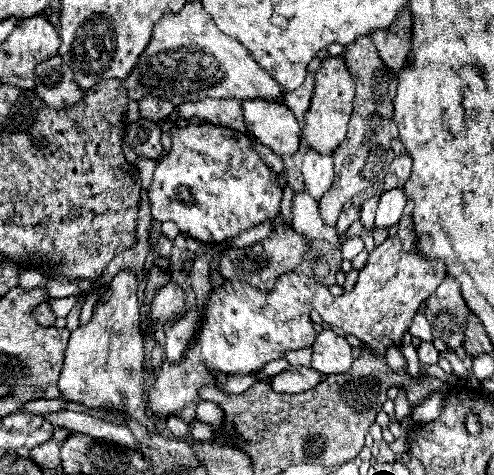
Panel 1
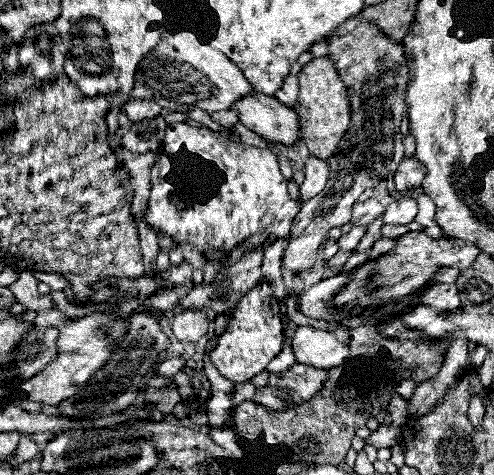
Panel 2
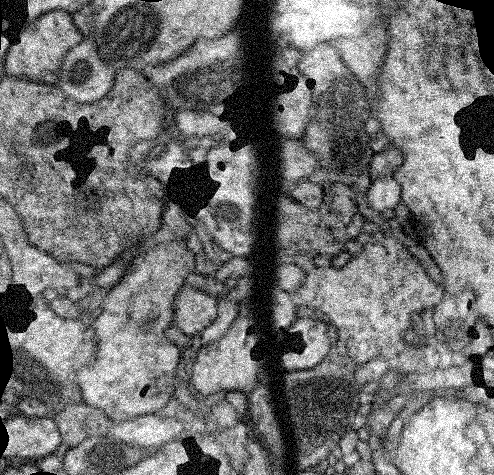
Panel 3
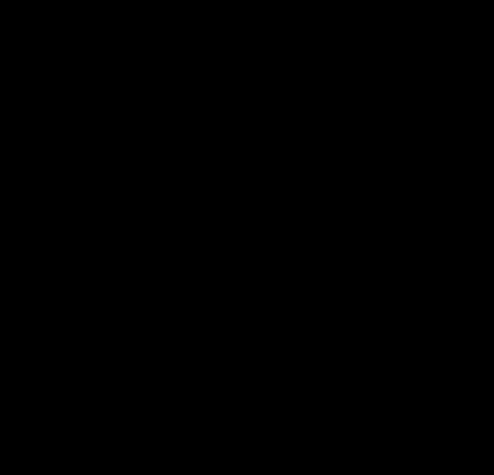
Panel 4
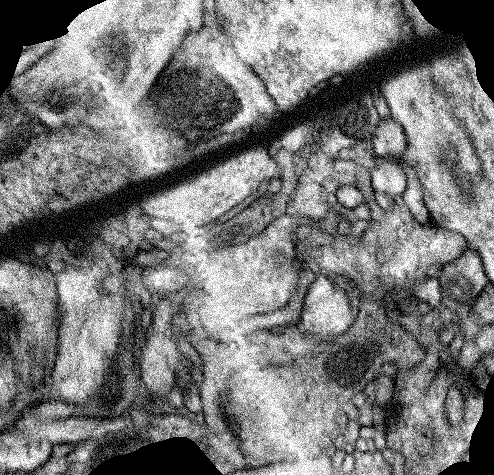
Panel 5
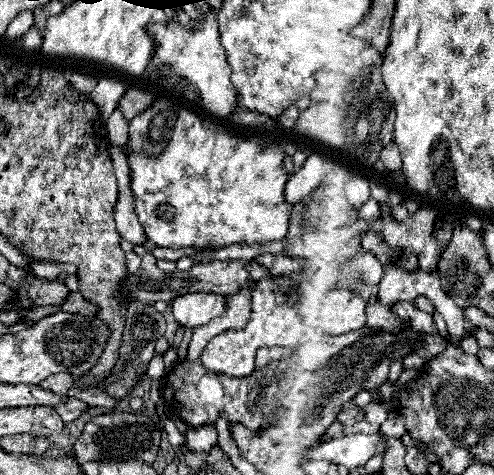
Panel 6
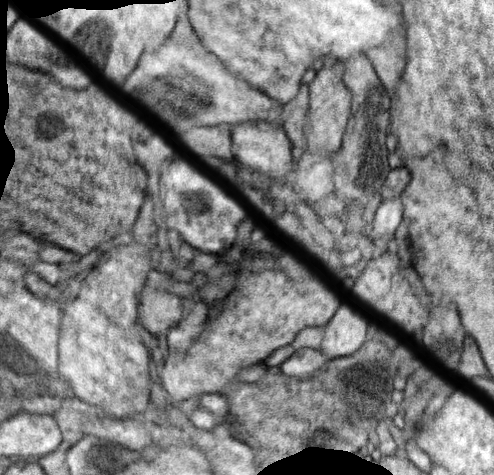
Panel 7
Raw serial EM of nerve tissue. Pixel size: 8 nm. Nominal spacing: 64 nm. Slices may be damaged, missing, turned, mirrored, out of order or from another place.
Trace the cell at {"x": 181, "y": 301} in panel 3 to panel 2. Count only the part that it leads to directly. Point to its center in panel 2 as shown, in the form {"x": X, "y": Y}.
{"x": 191, "y": 326}

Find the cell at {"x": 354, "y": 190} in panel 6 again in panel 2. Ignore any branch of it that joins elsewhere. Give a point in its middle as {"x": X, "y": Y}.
{"x": 351, "y": 237}

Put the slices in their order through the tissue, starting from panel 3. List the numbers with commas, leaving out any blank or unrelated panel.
3, 7, 1, 5, 2, 6

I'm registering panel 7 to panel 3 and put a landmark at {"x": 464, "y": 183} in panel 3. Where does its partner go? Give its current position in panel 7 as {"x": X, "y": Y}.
{"x": 462, "y": 204}

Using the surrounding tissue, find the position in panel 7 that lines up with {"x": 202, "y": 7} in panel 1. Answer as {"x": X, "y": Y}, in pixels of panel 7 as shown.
{"x": 192, "y": 28}

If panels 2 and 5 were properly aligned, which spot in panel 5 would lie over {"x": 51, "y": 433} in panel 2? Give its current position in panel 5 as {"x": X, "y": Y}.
{"x": 80, "y": 441}

